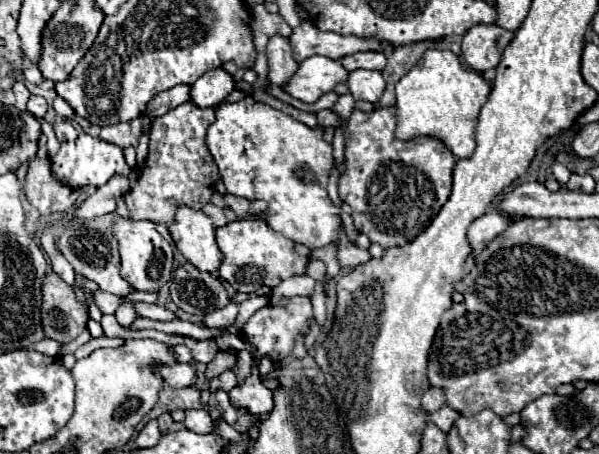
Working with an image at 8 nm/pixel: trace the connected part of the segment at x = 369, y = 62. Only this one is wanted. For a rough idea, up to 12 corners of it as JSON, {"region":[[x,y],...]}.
{"region":[[361,51],[343,57],[347,71],[383,71],[385,53]]}

